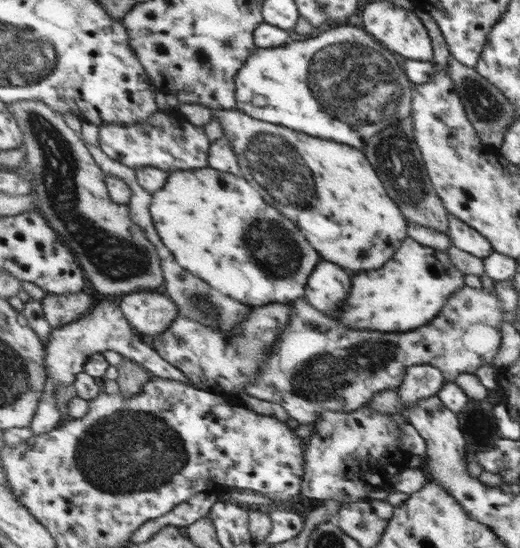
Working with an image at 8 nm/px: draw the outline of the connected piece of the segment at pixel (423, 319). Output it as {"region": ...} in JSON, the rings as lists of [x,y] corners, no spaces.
{"region":[[[408,237],[399,248],[399,255],[391,259],[383,269],[377,271],[361,271],[353,277],[353,291],[343,309],[341,323],[347,327],[359,329],[377,329],[381,332],[411,332],[427,325],[435,319],[439,312],[450,301],[450,297],[465,287],[465,274],[450,260],[446,250],[438,250],[419,243]]]}

